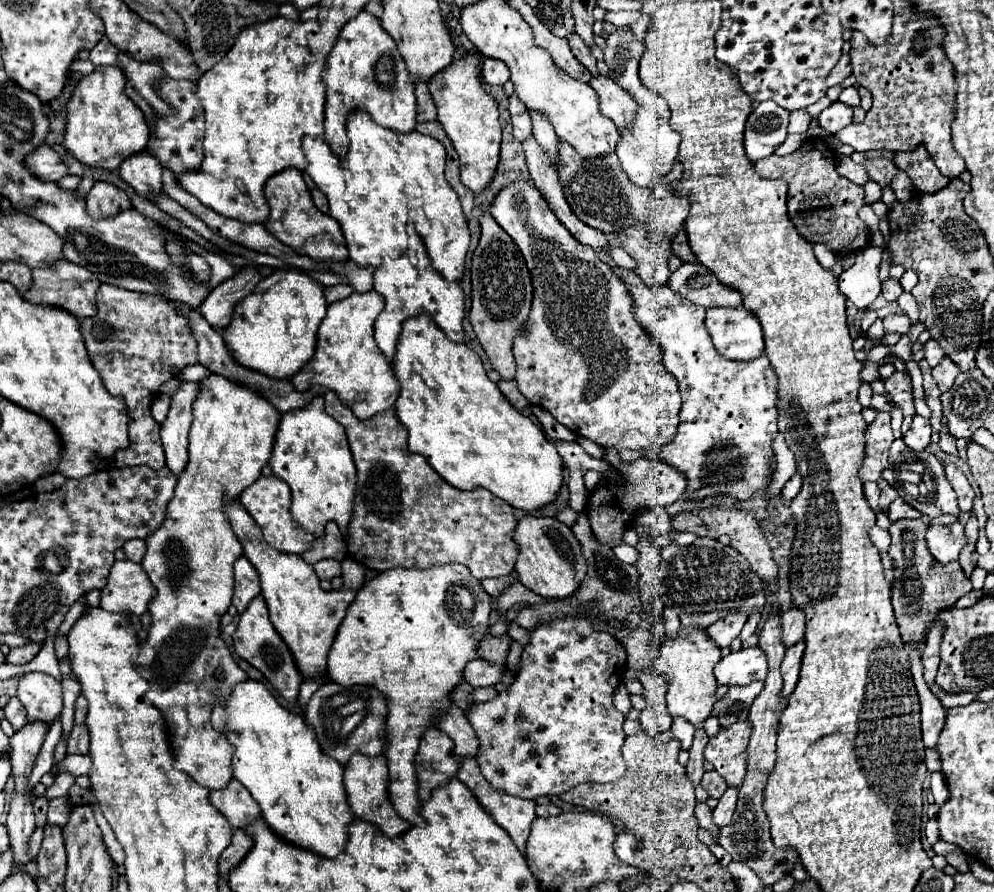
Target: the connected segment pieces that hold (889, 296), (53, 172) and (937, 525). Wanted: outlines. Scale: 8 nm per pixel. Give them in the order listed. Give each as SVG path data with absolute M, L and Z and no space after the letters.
M885 279L883 281L883 291L881 291L881 295L887 299L887 301L897 301L897 297L903 293L903 289L901 289L901 283L899 283L899 279Z
M45 143L25 157L25 165L33 177L43 181L59 181L67 173L67 167L63 165L57 151Z
M941 515L929 523L927 545L931 555L939 563L951 563L959 559L965 545L965 529L953 515Z

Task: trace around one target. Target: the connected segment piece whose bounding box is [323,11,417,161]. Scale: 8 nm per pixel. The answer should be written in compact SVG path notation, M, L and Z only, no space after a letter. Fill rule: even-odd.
M361 11L355 19L351 19L333 51L327 57L323 83L327 89L325 99L325 141L335 151L335 155L343 161L347 153L347 115L351 111L367 111L375 123L395 133L411 133L415 129L415 85L409 79L407 65L403 63L395 41L383 31L379 19Z

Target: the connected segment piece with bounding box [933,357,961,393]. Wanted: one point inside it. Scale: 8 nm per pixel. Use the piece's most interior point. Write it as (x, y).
(945, 373)

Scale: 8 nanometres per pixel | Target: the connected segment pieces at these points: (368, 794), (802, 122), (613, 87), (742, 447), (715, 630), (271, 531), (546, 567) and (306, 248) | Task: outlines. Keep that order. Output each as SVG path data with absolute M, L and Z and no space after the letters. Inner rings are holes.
M353 755L345 767L345 791L347 791L347 801L353 813L359 819L379 827L387 837L399 837L401 833L409 831L411 825L399 819L399 815L395 815L395 809L391 807L391 801L387 799L387 759L383 759L383 755L379 757Z
M795 111L791 113L789 133L805 133L809 129L809 123L811 123L811 115L807 111Z
M605 75L591 77L589 85L597 91L601 99L601 115L613 119L619 131L621 127L627 127L627 121L631 121L631 115L635 113L635 101L631 99L631 95L627 95L627 91L623 91Z
M619 267L619 277L629 287L633 299L635 299L635 319L657 337L657 341L663 347L663 363L669 373L673 373L679 381L683 407L681 407L681 423L677 427L675 439L663 447L661 451L645 449L647 455L655 459L663 459L665 463L673 465L675 469L687 473L687 497L691 501L699 501L713 495L733 495L739 501L749 499L755 491L765 487L771 481L771 469L769 463L773 459L771 443L777 437L777 375L767 359L767 355L761 355L753 361L731 361L721 357L711 337L705 329L705 307L693 305L687 299L683 299L679 293L675 295L669 287L661 287L651 291L649 287L643 287L643 281L637 277L635 271L627 271Z
M731 613L725 619L715 621L713 625L707 627L707 633L711 635L711 639L719 645L719 647L729 647L731 641L739 635L739 631L743 629L745 621L747 621L747 613Z
M269 475L269 477L259 477L251 487L247 487L241 497L239 497L241 505L247 509L247 513L255 519L255 523L261 527L263 531L263 537L265 541L275 547L277 551L281 553L297 553L301 555L303 551L307 551L313 543L313 535L307 533L305 529L301 529L291 513L289 513L289 507L291 507L291 491L289 491L289 485L285 481L281 481L279 477L275 475Z
M523 517L515 529L515 541L519 543L519 557L515 571L519 581L533 593L545 599L565 599L575 593L587 575L587 565L581 555L581 545L573 531L549 517Z
M285 169L277 175L273 175L265 185L265 197L271 207L271 215L265 223L265 227L283 245L291 247L299 255L307 255L313 261L321 261L321 263L347 263L349 261L347 243L345 243L339 223L335 219L331 219L329 215L321 213L313 205L301 171Z

